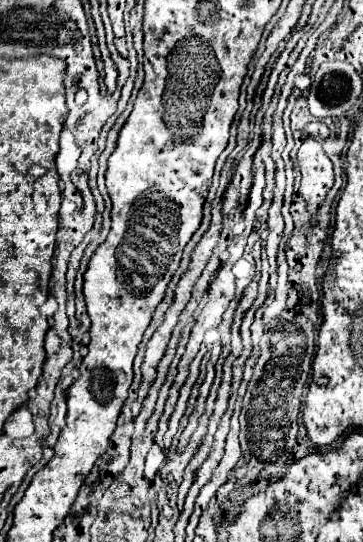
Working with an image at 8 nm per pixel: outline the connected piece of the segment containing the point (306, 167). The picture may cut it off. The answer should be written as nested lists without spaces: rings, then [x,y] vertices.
[[[299,150],[297,164],[301,170],[299,194],[307,204],[307,212],[313,216],[311,224],[317,224],[317,210],[335,182],[333,162],[327,158],[325,152]]]

